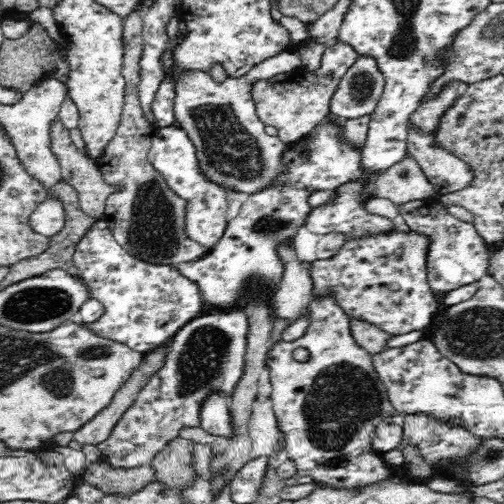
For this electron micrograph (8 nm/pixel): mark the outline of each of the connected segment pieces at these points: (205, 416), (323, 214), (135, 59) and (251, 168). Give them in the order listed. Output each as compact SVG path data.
M213 393L200 412L201 428L214 436L232 436L230 398L224 393Z
M350 181L344 184L340 189L318 190L308 196L308 203L313 206L312 212L306 216L304 226L314 234L330 234L330 232L339 232L345 234L347 240L354 238L364 238L364 236L374 236L374 234L386 234L392 232L396 225L392 220L386 220L383 216L369 213L365 209L366 196L363 196L363 189L366 181Z
M142 11L131 12L123 20L124 55L121 73L125 78L125 102L120 124L112 140L108 142L102 158L96 166L103 180L119 187L105 202L103 220L108 223L113 237L132 256L150 264L171 264L194 262L207 254L207 248L194 242L185 233L185 214L188 209L185 199L178 196L166 180L148 160L148 152L155 131L152 123L144 117L138 96L140 59L144 50Z
M172 16L170 22L166 24L166 34L170 38L171 44L162 56L162 67L164 67L164 79L170 77L174 79L174 91L176 96L173 104L173 113L175 122L183 128L194 147L196 147L196 157L198 157L198 165L202 169L202 173L215 184L223 188L248 192L248 194L257 193L259 190L266 189L274 184L274 180L285 171L285 166L281 162L282 154L288 146L282 142L278 136L270 136L264 131L265 124L258 118L255 111L254 99L252 99L252 84L258 80L268 80L278 74L293 71L298 66L302 67L303 62L298 51L285 51L276 56L270 57L264 62L260 62L253 66L245 75L238 78L227 77L223 82L216 82L212 75L201 70L177 70L175 62L173 62L174 50L176 46L186 38L186 23L179 17Z

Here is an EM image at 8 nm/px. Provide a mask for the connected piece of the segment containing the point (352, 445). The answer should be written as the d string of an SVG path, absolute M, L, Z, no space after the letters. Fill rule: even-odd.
M331 294L314 297L308 311L309 325L304 336L291 343L278 341L269 348L265 362L272 387L274 415L282 433L283 448L296 464L296 477L311 476L318 486L346 489L395 479L396 469L380 461L381 454L371 448L378 424L395 415L386 386L374 368L372 355L354 340L350 330L350 317L331 298ZM296 348L309 350L307 361L298 362L292 357Z

